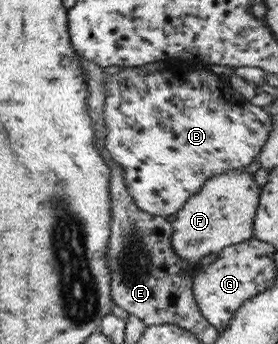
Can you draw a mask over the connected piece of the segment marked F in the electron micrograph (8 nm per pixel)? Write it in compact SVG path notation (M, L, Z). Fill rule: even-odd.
M244 170L228 171L209 178L201 189L175 212L175 220L170 223L170 244L173 252L185 262L189 262L189 265L196 267L203 256L218 253L226 246L251 239L252 220L255 218L259 192L260 188L255 184L253 174Z

